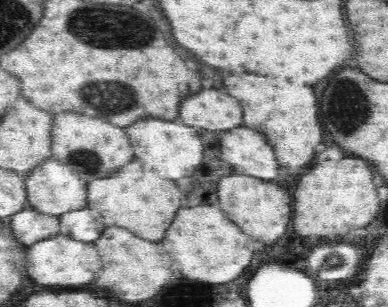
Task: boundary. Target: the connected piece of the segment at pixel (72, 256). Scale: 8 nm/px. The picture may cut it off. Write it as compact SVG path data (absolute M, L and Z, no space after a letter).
M61 233L42 239L41 243L31 245L27 251L27 265L31 267L29 277L41 285L85 285L91 283L97 269L101 269L99 253L91 242L81 242Z

